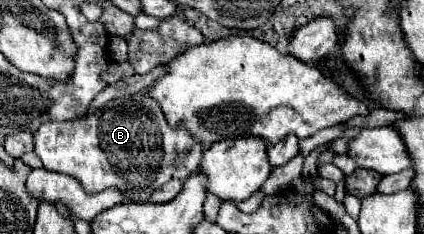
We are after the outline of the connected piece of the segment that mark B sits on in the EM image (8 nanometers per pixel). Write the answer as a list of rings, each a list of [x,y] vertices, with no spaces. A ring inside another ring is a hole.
[[[149,94],[113,100],[113,104],[107,104],[101,110],[93,114],[85,114],[75,120],[45,122],[35,132],[33,142],[35,142],[35,154],[41,158],[43,168],[75,176],[87,192],[101,192],[109,186],[119,188],[121,192],[127,194],[129,202],[149,202],[151,192],[163,186],[165,182],[169,182],[171,178],[175,180],[189,178],[193,172],[199,170],[205,152],[205,146],[193,140],[193,134],[185,130],[185,122],[179,122],[175,128],[171,128],[165,122],[165,114],[161,106],[157,106],[155,98],[151,98]]]

